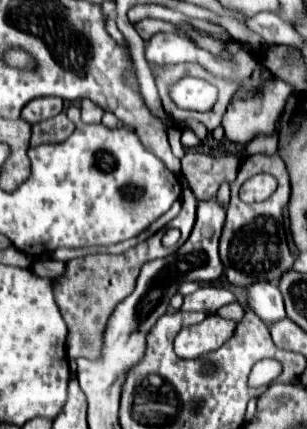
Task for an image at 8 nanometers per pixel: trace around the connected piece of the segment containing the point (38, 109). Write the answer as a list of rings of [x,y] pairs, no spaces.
[[[46,96],[46,98],[36,98],[30,104],[26,104],[22,108],[22,114],[20,116],[28,124],[36,124],[36,122],[42,122],[42,120],[48,120],[48,118],[60,114],[62,108],[64,108],[64,104],[62,104],[60,98]]]

